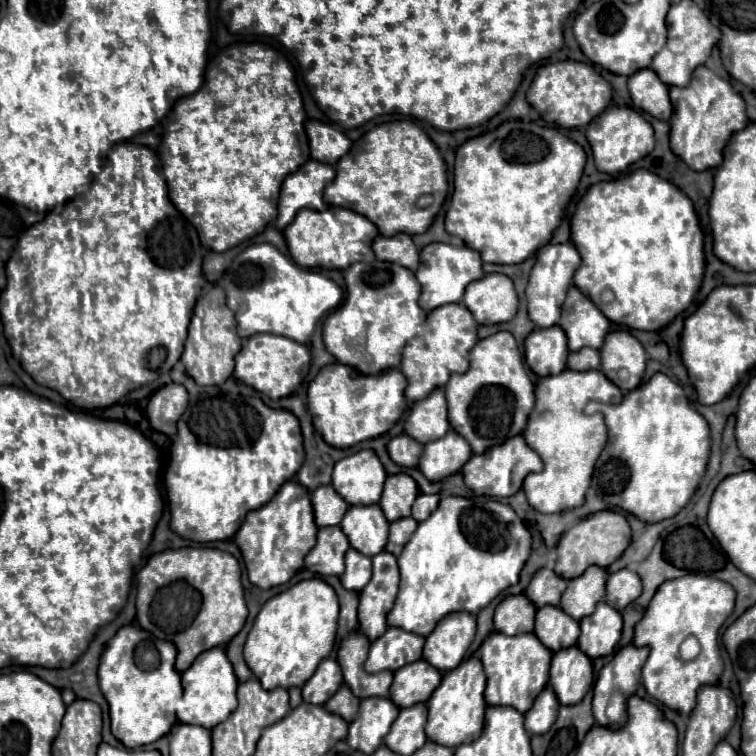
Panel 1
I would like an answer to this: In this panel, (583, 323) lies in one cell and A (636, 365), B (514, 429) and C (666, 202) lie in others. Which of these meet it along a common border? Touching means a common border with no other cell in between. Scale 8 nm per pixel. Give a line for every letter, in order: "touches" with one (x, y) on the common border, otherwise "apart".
A: touches (604, 339)
B: apart
C: touches (594, 304)

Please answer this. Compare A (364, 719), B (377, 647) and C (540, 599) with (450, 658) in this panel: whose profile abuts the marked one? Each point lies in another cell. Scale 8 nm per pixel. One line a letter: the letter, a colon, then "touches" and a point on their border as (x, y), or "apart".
A: apart
B: touches (423, 647)
C: apart

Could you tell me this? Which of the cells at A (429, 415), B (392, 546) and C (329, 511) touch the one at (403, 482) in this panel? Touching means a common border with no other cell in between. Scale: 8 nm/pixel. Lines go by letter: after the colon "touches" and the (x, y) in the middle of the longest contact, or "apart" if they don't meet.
A: apart
B: touches (400, 518)
C: apart

